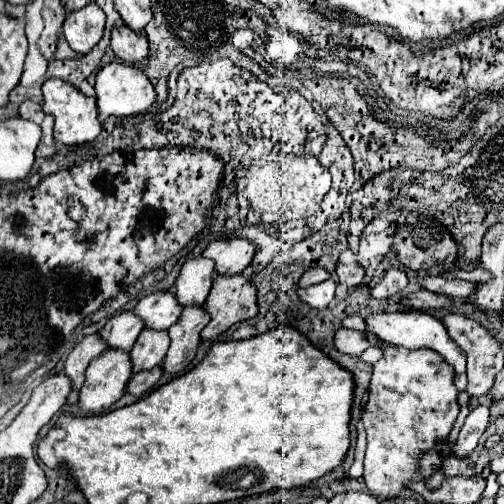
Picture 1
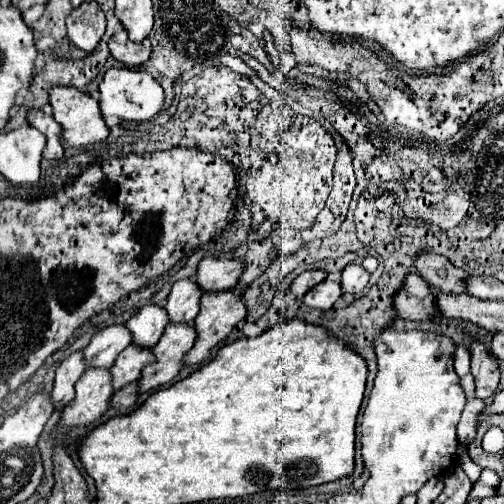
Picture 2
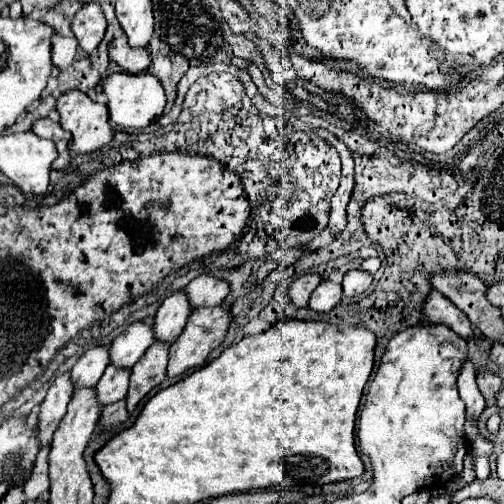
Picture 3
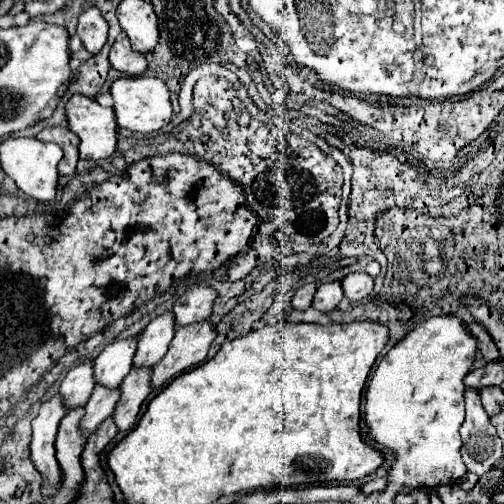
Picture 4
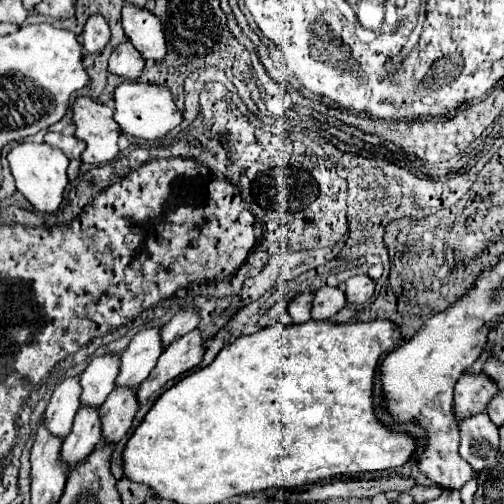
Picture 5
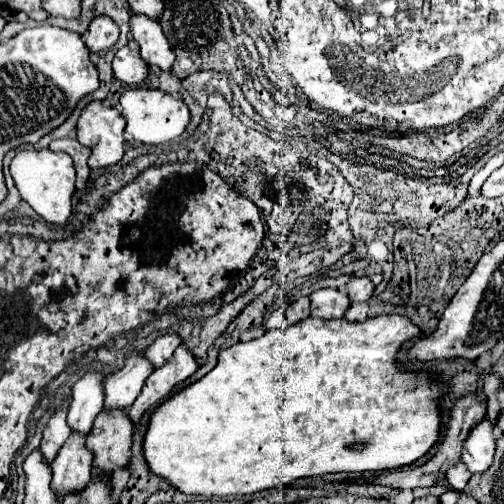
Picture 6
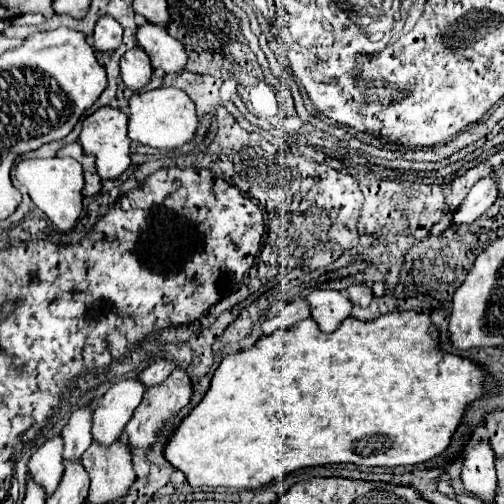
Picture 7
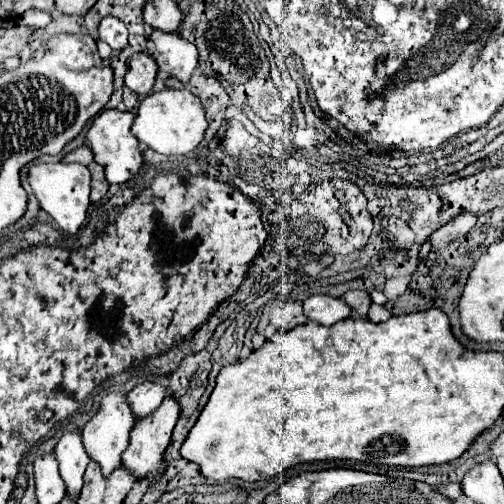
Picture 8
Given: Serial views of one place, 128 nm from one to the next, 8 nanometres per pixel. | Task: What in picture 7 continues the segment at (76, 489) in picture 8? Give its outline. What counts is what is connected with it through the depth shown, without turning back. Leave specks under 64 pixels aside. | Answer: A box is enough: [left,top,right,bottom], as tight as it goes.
[62,406,92,460]

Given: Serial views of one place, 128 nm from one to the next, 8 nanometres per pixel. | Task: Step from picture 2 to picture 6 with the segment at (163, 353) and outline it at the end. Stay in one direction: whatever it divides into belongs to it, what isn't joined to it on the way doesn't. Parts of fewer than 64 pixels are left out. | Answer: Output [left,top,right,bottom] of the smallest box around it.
[88,410,132,476]

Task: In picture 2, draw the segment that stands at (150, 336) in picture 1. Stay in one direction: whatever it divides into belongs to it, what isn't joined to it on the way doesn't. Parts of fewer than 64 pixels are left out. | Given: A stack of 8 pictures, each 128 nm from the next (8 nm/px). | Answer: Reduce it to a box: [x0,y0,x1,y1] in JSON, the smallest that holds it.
[110,344,154,390]

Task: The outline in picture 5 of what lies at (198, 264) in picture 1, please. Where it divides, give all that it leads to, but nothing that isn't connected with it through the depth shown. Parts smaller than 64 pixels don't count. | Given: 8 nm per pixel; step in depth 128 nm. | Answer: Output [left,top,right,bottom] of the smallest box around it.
[116,326,164,388]

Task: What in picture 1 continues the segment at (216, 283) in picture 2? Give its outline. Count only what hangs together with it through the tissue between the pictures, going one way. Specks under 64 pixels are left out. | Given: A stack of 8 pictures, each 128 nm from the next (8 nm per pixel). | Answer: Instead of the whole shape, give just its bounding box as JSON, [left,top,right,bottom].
[202,238,256,274]

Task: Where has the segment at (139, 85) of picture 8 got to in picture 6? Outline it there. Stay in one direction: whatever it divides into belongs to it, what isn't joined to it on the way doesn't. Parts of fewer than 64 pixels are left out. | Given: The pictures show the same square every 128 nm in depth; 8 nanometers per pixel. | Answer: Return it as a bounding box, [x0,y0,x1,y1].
[112,42,148,76]

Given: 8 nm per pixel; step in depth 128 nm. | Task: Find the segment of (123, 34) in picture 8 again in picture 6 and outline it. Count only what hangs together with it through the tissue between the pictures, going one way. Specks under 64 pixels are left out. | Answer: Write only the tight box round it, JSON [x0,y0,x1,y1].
[84,16,120,52]

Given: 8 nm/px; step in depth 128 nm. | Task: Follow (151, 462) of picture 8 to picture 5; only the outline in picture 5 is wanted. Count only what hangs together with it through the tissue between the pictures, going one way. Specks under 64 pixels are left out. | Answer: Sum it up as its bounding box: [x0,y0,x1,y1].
[138,330,204,402]

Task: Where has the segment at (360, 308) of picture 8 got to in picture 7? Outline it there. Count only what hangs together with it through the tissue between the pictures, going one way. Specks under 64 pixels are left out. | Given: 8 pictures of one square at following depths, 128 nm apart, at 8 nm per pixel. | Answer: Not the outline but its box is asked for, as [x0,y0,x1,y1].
[348,284,374,308]

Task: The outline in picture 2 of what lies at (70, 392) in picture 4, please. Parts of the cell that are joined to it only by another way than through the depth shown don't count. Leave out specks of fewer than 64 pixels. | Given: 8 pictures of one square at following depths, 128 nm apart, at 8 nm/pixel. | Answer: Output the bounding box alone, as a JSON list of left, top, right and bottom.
[84,324,132,368]

